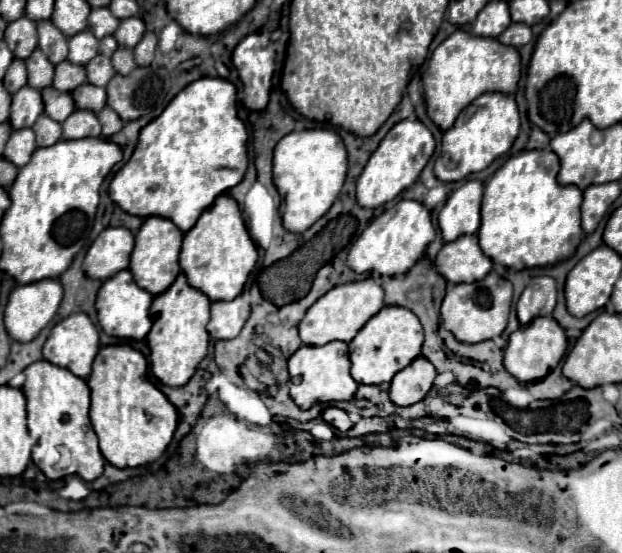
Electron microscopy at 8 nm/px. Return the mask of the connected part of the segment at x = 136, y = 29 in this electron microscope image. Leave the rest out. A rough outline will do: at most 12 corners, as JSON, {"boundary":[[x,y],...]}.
{"boundary":[[131,16],[115,30],[119,46],[135,48],[143,38],[145,24]]}

